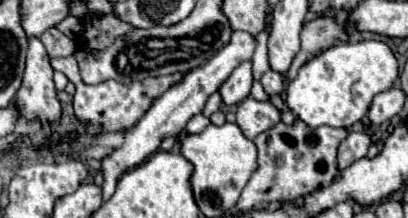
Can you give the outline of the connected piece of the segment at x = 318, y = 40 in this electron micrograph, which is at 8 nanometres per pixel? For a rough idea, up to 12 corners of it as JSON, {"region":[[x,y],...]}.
{"region":[[319,16],[301,30],[301,50],[287,78],[293,80],[313,52],[347,38],[347,24]]}

